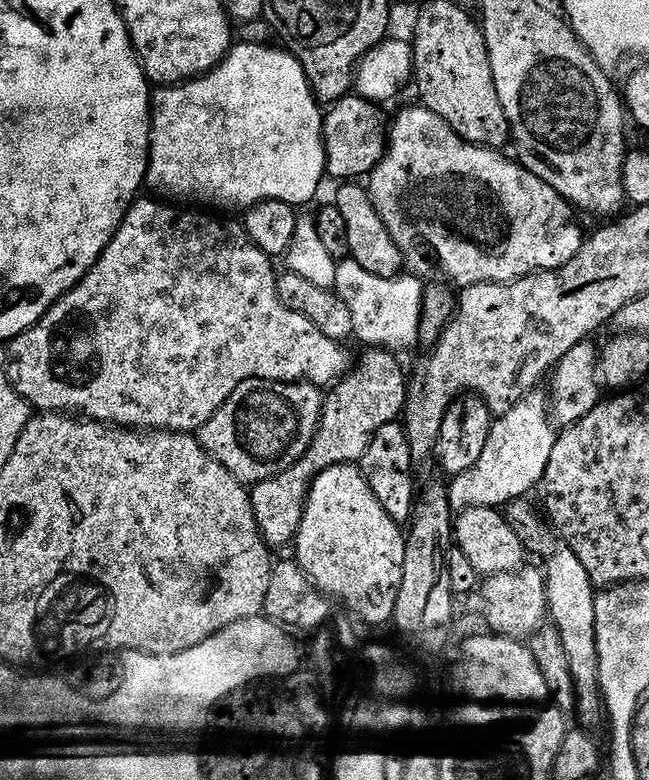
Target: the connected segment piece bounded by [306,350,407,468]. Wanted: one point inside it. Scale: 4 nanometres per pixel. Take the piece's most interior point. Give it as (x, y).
(373, 394)

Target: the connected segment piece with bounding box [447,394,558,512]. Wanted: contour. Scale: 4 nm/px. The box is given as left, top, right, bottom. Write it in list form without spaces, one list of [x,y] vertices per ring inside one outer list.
[[[526,395],[512,410],[499,417],[491,425],[490,435],[485,439],[475,465],[451,479],[447,493],[453,511],[461,512],[466,507],[500,510],[527,497],[524,495],[543,481],[558,432],[550,419],[549,401],[536,395]]]

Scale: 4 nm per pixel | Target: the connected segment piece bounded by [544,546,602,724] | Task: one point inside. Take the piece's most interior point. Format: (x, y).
(569, 595)

